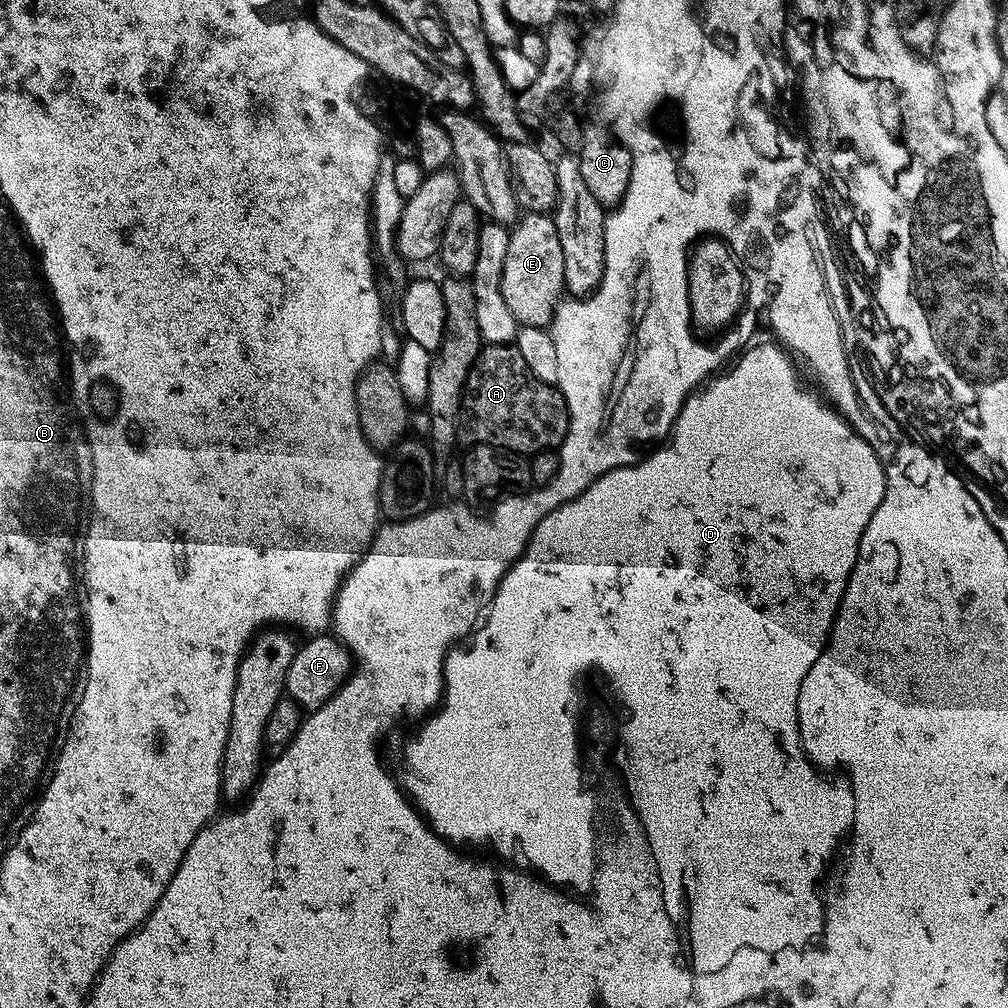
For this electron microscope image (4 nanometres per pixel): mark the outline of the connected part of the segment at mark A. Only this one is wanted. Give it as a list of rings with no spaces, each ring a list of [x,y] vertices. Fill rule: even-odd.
[[[485,343],[465,378],[459,439],[468,446],[489,444],[506,452],[533,454],[559,449],[567,433],[568,404],[560,389],[539,380],[511,343]]]

